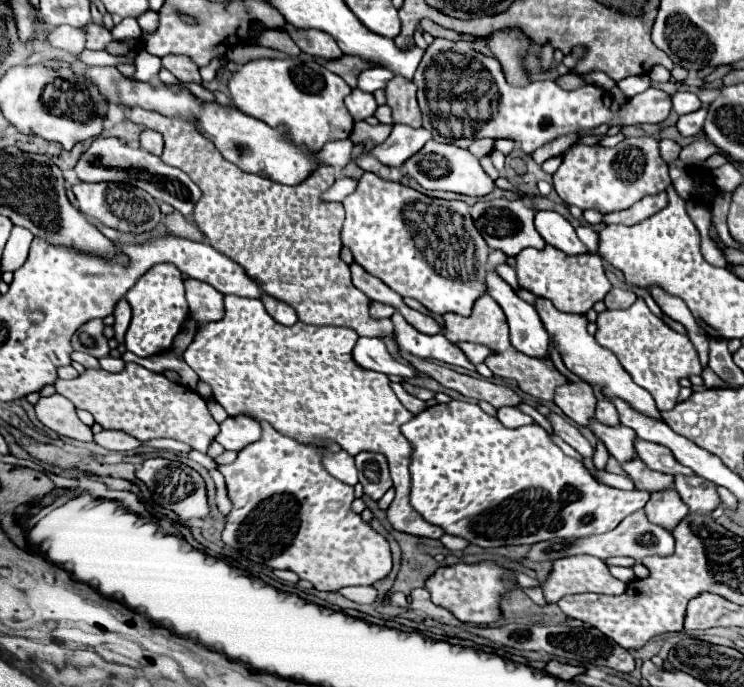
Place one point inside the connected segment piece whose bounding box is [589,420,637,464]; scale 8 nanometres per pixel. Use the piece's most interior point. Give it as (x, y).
(618, 440)

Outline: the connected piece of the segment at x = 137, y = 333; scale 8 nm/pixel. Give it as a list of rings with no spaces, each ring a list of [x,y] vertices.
[[[157,264],[145,276],[141,276],[135,288],[127,292],[127,302],[133,308],[133,318],[125,334],[125,346],[129,352],[141,358],[169,350],[173,344],[173,338],[181,332],[183,322],[189,318],[183,278],[181,278],[181,272],[175,270],[175,266],[171,264]]]

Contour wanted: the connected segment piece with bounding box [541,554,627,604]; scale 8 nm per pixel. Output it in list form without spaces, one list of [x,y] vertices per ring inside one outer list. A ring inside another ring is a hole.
[[[569,556],[553,562],[553,568],[541,590],[545,600],[557,602],[567,594],[595,592],[595,594],[623,594],[627,588],[625,582],[611,576],[607,564],[595,556]]]

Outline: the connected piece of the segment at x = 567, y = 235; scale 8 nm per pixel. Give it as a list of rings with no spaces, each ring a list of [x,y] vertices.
[[[539,210],[535,216],[535,228],[549,246],[555,246],[557,250],[569,256],[579,256],[579,254],[589,252],[587,246],[577,238],[575,228],[557,212]]]

